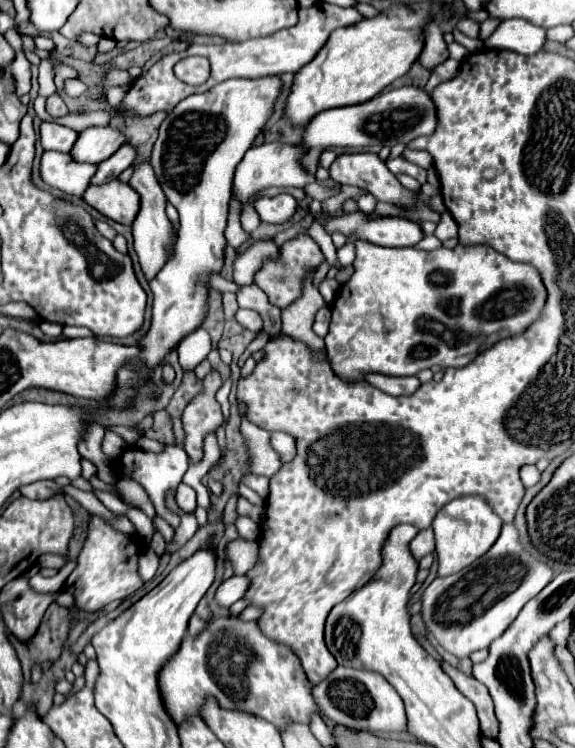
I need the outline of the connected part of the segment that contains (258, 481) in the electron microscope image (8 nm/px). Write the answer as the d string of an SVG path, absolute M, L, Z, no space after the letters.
M246 474L244 484L250 486L262 500L268 498L268 492L270 492L270 490L268 490L268 484L270 484L268 478L264 478L264 476L256 476L256 474Z

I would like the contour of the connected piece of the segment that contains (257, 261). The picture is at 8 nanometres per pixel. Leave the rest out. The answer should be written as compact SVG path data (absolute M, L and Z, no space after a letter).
M260 240L248 246L246 252L238 254L234 260L234 282L238 286L254 284L254 274L262 268L266 260L278 258L278 246L272 240Z

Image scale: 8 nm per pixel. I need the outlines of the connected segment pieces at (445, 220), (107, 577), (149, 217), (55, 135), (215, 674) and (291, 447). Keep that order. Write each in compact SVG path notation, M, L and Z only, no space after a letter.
M448 212L442 214L442 220L440 220L434 236L440 238L442 242L448 238L458 238L458 226L456 226L456 220L452 218L452 214L448 214Z
M90 516L84 548L78 556L76 568L66 580L66 584L72 584L74 588L74 606L82 612L98 612L106 604L134 594L144 584L138 576L138 558L146 548L146 542L138 534L122 534L104 518Z
M148 162L134 164L134 174L130 178L130 186L140 194L140 214L136 216L134 226L132 226L134 250L138 254L146 280L152 280L158 274L158 270L168 262L168 246L176 240L176 230L174 230L174 224L166 216L166 196Z
M42 122L40 126L40 144L44 146L44 150L70 152L76 138L78 138L76 130L62 126L58 122Z
M220 616L206 624L206 628L198 636L186 636L178 648L178 652L162 666L160 670L160 694L162 702L168 710L168 716L176 726L180 726L190 716L200 716L202 706L208 698L214 698L220 708L226 710L244 710L250 714L256 714L268 722L272 722L280 732L288 724L306 724L310 726L312 714L318 714L326 726L336 728L338 724L330 718L326 718L318 704L312 698L314 684L308 680L308 676L302 670L302 664L298 656L292 652L290 646L284 646L280 642L274 642L266 634L260 632L256 622L244 622L238 616Z
M272 432L272 448L280 454L282 462L290 462L296 456L296 440L286 432Z

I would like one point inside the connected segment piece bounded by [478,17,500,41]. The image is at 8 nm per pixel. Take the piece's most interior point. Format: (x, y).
(487, 27)

